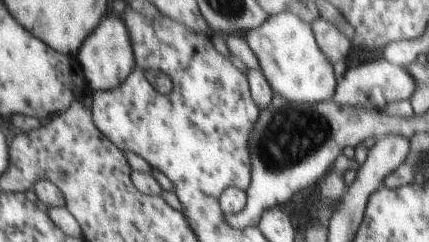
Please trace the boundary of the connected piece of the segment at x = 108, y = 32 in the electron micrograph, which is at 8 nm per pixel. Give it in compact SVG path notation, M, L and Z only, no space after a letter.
M110 16L108 20L104 20L104 24L100 24L100 28L94 32L92 40L84 44L84 52L80 52L80 62L84 66L92 90L114 90L125 83L136 68L137 58L135 45L124 20L118 16Z

